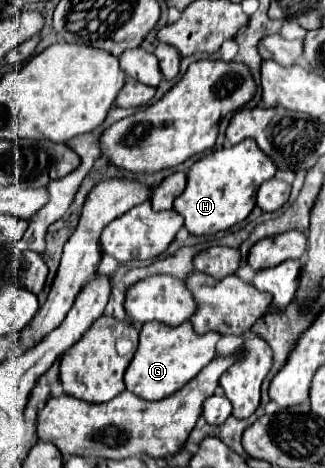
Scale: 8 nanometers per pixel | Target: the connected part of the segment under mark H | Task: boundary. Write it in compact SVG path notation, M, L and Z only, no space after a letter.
M244 139L234 147L222 147L204 155L188 171L188 185L174 201L174 209L184 217L184 225L194 235L212 235L244 221L256 205L258 187L276 175L278 167L256 147L254 139Z

